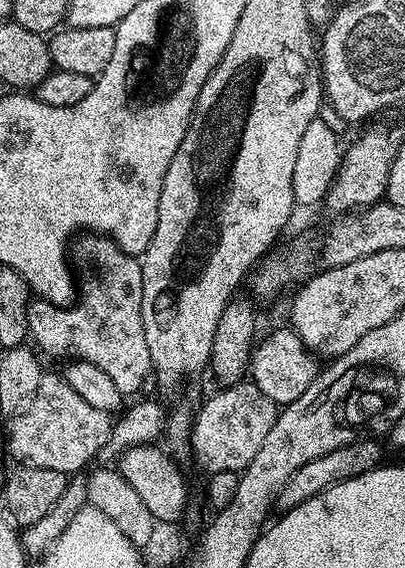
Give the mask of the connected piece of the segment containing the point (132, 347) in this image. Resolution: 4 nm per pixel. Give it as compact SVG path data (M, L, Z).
M81 234L72 241L71 260L79 273L79 299L67 308L34 299L27 310L32 343L49 356L69 356L65 358L99 366L123 394L139 391L153 372L141 317L143 270L140 259L132 252L124 252L107 236Z

